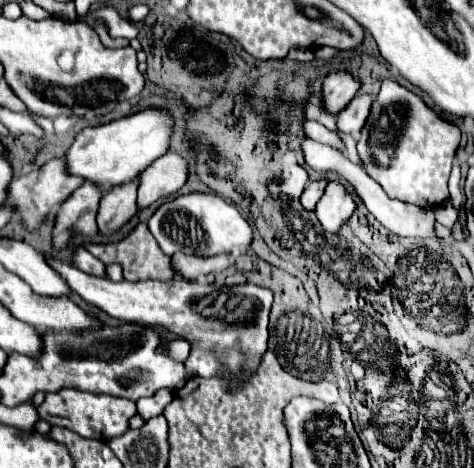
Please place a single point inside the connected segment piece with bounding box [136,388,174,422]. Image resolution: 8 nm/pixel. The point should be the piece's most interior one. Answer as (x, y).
(154, 405)

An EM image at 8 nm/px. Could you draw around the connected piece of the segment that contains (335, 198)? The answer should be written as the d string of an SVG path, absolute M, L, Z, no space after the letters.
M332 180L328 182L324 196L316 204L316 214L326 232L338 232L342 222L346 222L346 218L354 214L356 206L358 204L354 194L348 192L344 184Z

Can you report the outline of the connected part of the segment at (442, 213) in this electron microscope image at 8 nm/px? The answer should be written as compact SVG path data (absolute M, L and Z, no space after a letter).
M448 199L433 209L435 219L441 225L451 229L458 220L458 215L452 202Z

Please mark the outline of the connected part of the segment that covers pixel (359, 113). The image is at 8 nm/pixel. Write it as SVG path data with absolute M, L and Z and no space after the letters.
M358 94L352 98L352 102L338 114L338 128L350 134L358 134L362 126L366 124L366 118L370 114L372 94Z

